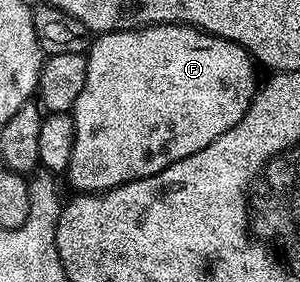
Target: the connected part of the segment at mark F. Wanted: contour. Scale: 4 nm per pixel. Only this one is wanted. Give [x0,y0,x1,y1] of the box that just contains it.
[67,25,259,193]

